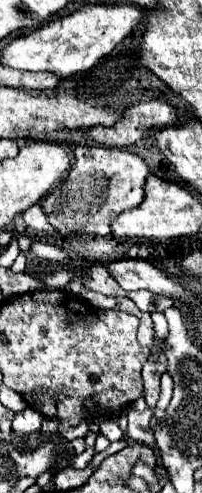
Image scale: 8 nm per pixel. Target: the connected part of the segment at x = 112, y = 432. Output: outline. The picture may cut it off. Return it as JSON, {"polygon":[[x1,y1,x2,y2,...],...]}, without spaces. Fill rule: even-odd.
{"polygon":[[108,419,108,421,102,421,102,423,100,423,100,433,102,433,102,435,106,435,112,443,114,443,114,441,118,441,118,439,122,437,120,427,118,427,118,425,116,425,116,421,112,421,112,419]]}

